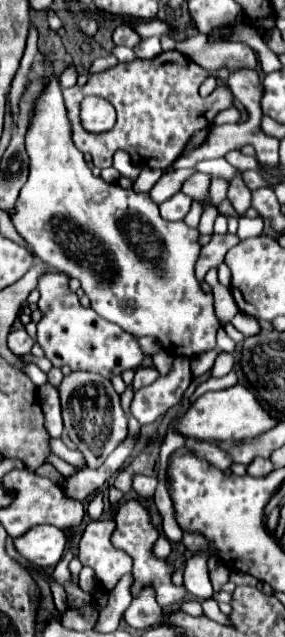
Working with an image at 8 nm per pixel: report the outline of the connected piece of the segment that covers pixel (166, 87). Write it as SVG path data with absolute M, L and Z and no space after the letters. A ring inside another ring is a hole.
M161 52L151 60L135 60L135 62L119 62L113 68L107 68L99 74L89 76L85 86L63 88L63 100L67 108L67 118L71 122L73 144L83 152L93 156L93 164L97 168L109 168L115 150L125 150L131 154L135 166L143 168L159 168L167 170L183 152L191 136L199 130L215 126L215 116L233 106L233 94L227 82L221 82L215 92L207 98L199 96L199 84L208 76L228 79L230 72L221 68L209 72L195 62L189 62L181 52ZM85 96L101 96L113 104L117 110L117 124L105 134L87 134L81 128L81 100Z

